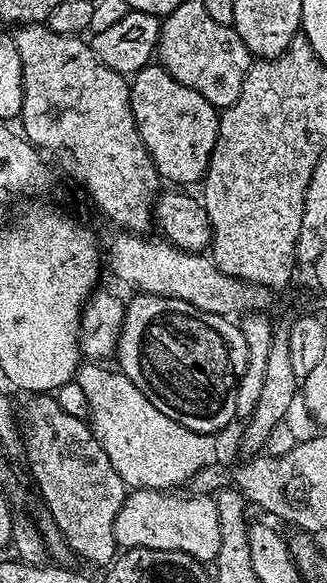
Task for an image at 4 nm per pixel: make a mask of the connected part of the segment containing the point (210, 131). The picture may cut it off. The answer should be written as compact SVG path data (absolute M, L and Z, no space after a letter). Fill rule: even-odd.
M152 62L130 81L131 109L145 144L160 177L172 180L175 186L198 185L207 175L209 158L219 133L220 113L197 90L181 86L158 63Z

